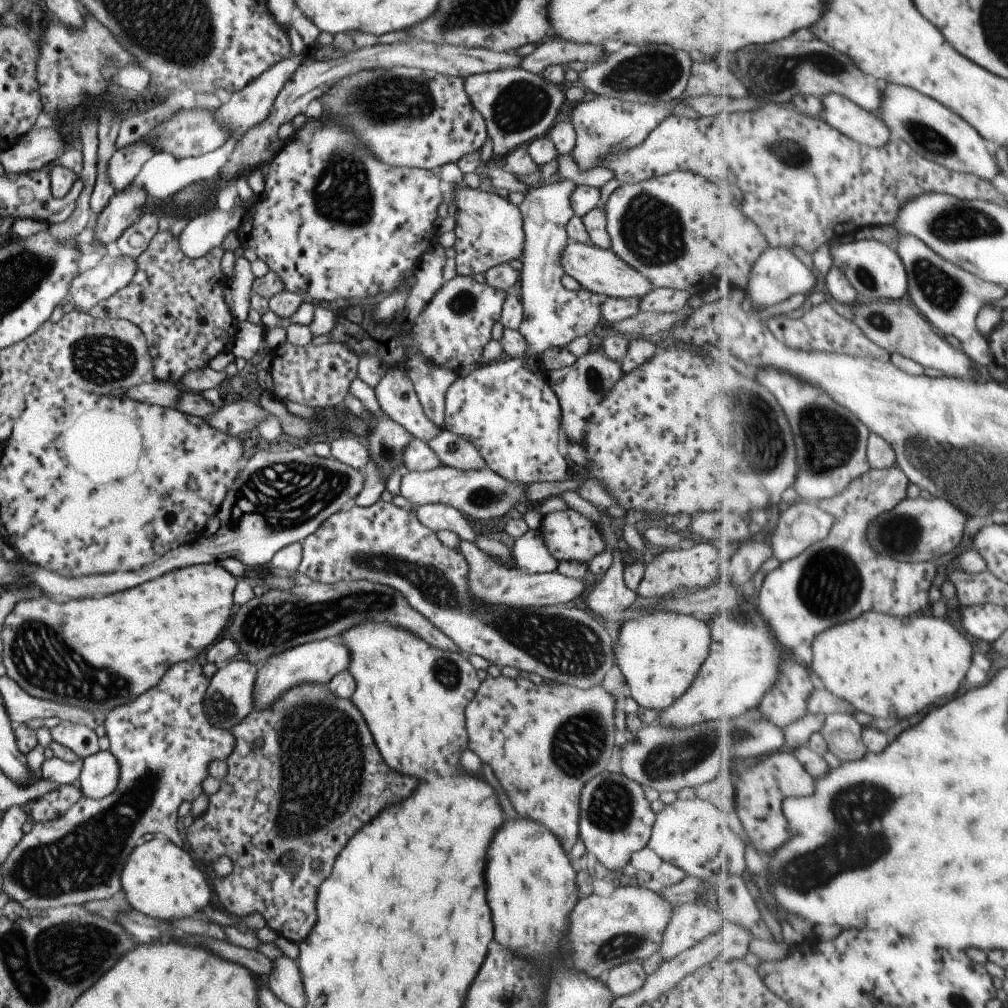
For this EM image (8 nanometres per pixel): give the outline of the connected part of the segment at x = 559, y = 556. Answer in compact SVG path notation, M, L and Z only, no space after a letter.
M569 507L544 515L539 532L547 550L557 562L588 564L605 547L595 524Z

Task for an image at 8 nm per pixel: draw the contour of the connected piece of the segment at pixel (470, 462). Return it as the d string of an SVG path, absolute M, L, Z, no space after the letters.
M446 428L440 430L425 444L445 466L456 469L476 469L485 465L478 450L465 438L458 437Z

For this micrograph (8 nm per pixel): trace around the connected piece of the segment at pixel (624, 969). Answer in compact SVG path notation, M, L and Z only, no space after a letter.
M638 961L626 962L610 968L603 977L603 982L614 997L633 994L645 982L646 974Z

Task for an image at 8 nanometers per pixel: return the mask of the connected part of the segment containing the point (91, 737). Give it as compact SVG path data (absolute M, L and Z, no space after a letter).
M60 721L54 727L48 729L48 733L53 741L69 747L79 759L94 755L99 750L99 747L97 747L98 737L86 726Z

